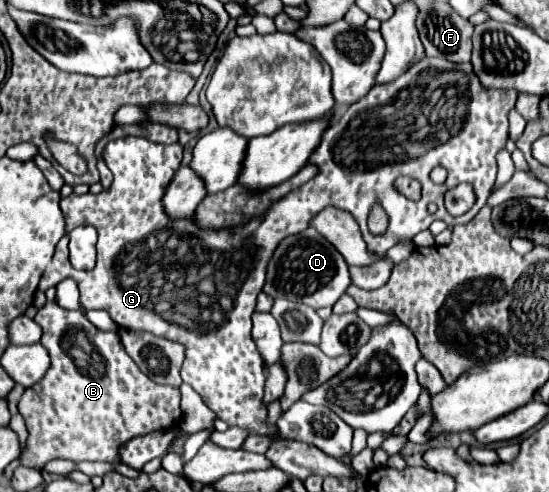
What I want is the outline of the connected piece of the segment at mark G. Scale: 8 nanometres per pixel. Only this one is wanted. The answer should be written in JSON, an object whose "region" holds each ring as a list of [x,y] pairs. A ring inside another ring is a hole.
{"region":[[[424,58],[424,60],[420,60],[420,64],[416,64],[416,68],[410,68],[408,72],[404,72],[404,76],[400,76],[400,80],[394,80],[392,84],[384,84],[384,86],[374,86],[362,100],[358,100],[356,104],[348,106],[348,110],[340,116],[340,120],[336,120],[336,124],[332,124],[332,126],[328,128],[328,132],[324,132],[322,142],[320,142],[320,148],[316,148],[316,152],[312,154],[312,160],[310,160],[312,164],[318,166],[318,174],[316,174],[310,182],[306,182],[304,186],[292,190],[292,192],[290,192],[288,196],[284,196],[282,200],[274,202],[262,216],[254,216],[252,220],[248,220],[246,224],[238,224],[236,228],[204,230],[204,228],[198,228],[194,222],[190,224],[192,218],[188,218],[188,222],[182,224],[182,230],[178,230],[178,232],[182,232],[182,238],[178,238],[178,240],[146,240],[146,238],[152,238],[152,236],[158,236],[158,234],[162,234],[162,232],[170,232],[170,230],[174,232],[176,226],[180,228],[180,224],[172,224],[172,218],[166,214],[164,204],[162,204],[162,196],[164,196],[168,184],[172,182],[176,170],[180,168],[180,162],[182,162],[182,146],[180,146],[178,142],[176,142],[176,144],[170,144],[170,146],[164,146],[164,144],[152,144],[150,140],[144,140],[144,138],[120,138],[120,140],[116,140],[116,142],[108,142],[106,148],[110,148],[110,156],[106,154],[104,160],[106,160],[108,168],[110,168],[112,174],[114,174],[114,180],[112,180],[112,184],[110,184],[110,188],[102,190],[100,194],[84,194],[84,196],[78,196],[78,194],[72,192],[70,196],[66,196],[66,198],[60,200],[60,208],[62,208],[62,214],[64,214],[64,218],[66,218],[66,232],[72,232],[76,226],[84,226],[84,224],[90,224],[90,226],[94,226],[94,228],[98,230],[98,262],[96,262],[96,268],[94,268],[94,270],[88,270],[88,272],[84,272],[84,270],[74,270],[72,264],[70,264],[70,260],[68,260],[68,238],[62,238],[62,240],[58,242],[58,246],[56,246],[56,254],[54,254],[52,262],[50,262],[48,268],[44,270],[44,276],[42,276],[38,288],[40,288],[40,290],[48,290],[50,286],[56,286],[56,284],[62,282],[64,278],[72,278],[72,280],[76,280],[76,284],[78,284],[78,288],[80,288],[80,304],[82,304],[84,310],[106,310],[106,312],[110,314],[110,318],[112,318],[120,328],[146,330],[146,332],[152,332],[152,334],[156,334],[156,336],[164,336],[164,338],[168,338],[168,340],[176,340],[176,342],[184,344],[184,346],[186,346],[186,360],[184,360],[184,364],[182,364],[180,376],[182,376],[182,380],[184,380],[186,384],[190,384],[190,386],[202,396],[204,404],[206,404],[210,410],[214,410],[214,412],[218,414],[218,418],[222,418],[222,420],[228,422],[230,426],[252,428],[252,434],[272,434],[272,432],[276,432],[276,426],[268,426],[268,424],[264,424],[264,422],[266,422],[266,406],[262,404],[262,396],[264,396],[264,380],[266,380],[266,362],[264,362],[262,354],[258,352],[258,348],[256,348],[256,344],[254,344],[254,340],[252,340],[252,334],[250,334],[250,330],[252,330],[252,320],[250,320],[250,316],[252,316],[254,308],[256,308],[256,296],[260,294],[260,290],[262,290],[262,286],[264,286],[264,280],[266,280],[266,268],[268,268],[268,262],[270,262],[272,252],[276,250],[276,246],[278,246],[284,238],[288,238],[288,236],[292,236],[292,234],[298,234],[298,232],[302,232],[302,230],[306,230],[306,228],[310,226],[310,220],[312,220],[320,210],[324,210],[324,208],[328,208],[328,206],[334,206],[334,208],[340,208],[340,210],[350,212],[350,214],[356,218],[356,222],[360,224],[360,230],[362,230],[362,236],[364,240],[366,240],[368,248],[372,248],[372,252],[376,252],[376,254],[380,254],[380,256],[386,254],[386,252],[388,252],[392,246],[396,246],[398,242],[412,240],[418,232],[426,230],[434,220],[444,220],[450,228],[456,226],[456,224],[466,224],[466,222],[470,222],[470,220],[478,214],[478,210],[486,204],[486,198],[490,196],[490,192],[492,192],[492,188],[494,188],[494,182],[496,182],[496,154],[506,146],[506,140],[508,140],[508,112],[514,108],[516,98],[518,98],[518,92],[516,92],[516,90],[484,88],[484,86],[480,84],[480,80],[476,78],[476,74],[472,72],[472,66],[470,66],[470,64],[454,64],[454,62],[448,62],[448,60],[444,60],[444,58]],[[434,166],[444,166],[444,168],[448,170],[448,180],[446,180],[444,184],[440,184],[440,186],[434,184],[434,182],[430,182],[430,172],[432,172]],[[398,176],[412,176],[412,178],[416,178],[416,180],[422,184],[422,198],[420,198],[418,202],[412,202],[412,200],[394,200],[394,188],[392,188],[392,184],[394,184],[394,180],[396,180]],[[462,182],[468,182],[468,184],[474,186],[474,192],[476,192],[476,204],[474,204],[472,210],[468,210],[464,216],[456,216],[456,218],[454,218],[454,216],[450,216],[448,210],[444,208],[444,192],[450,190],[450,188],[454,188],[454,186],[458,186],[458,184],[462,184]],[[374,202],[380,202],[380,204],[384,206],[384,210],[386,210],[386,214],[388,214],[388,220],[390,220],[388,230],[386,230],[382,236],[374,236],[374,234],[370,234],[370,230],[368,230],[368,226],[366,226],[366,218],[368,218],[368,212],[370,212],[370,208],[372,208]],[[430,202],[434,202],[434,204],[438,206],[438,210],[436,210],[434,214],[428,212],[428,204],[430,204]]]}

